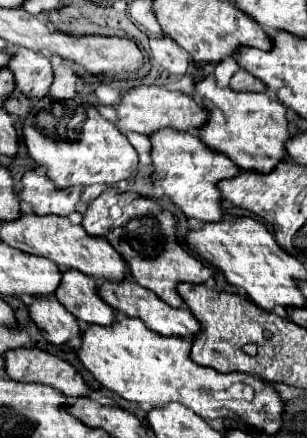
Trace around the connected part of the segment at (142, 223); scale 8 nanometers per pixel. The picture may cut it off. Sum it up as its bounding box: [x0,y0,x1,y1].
[82,191,214,307]

